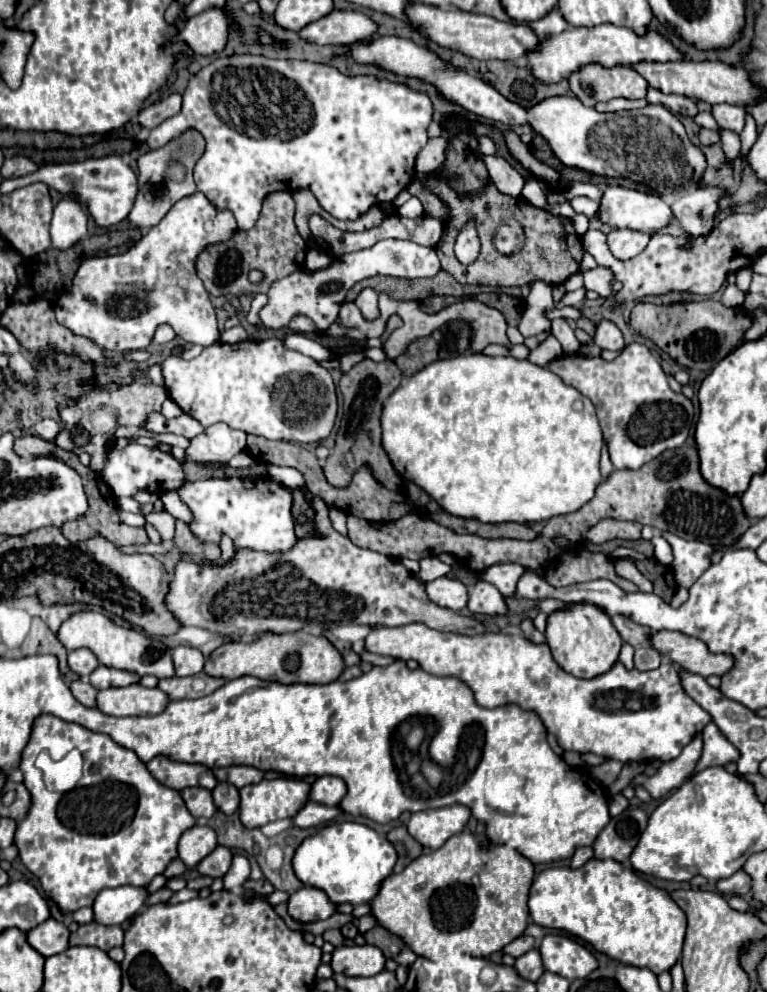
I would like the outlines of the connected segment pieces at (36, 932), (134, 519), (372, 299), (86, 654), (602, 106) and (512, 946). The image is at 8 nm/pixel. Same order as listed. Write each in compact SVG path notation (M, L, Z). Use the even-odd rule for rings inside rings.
M51 917L45 923L33 927L27 933L27 941L43 957L51 957L63 953L69 947L69 929L61 921Z
M119 509L119 519L125 523L125 525L131 525L131 527L145 527L145 517L143 515L139 515L139 513L127 513L127 511L123 511Z
M363 289L363 291L359 293L359 297L355 299L355 305L361 309L363 317L367 317L367 319L375 319L375 317L379 317L377 291L373 291L373 289Z
M75 649L75 651L71 651L67 661L69 661L69 669L75 675L79 675L79 677L87 677L99 667L97 657L89 649Z
M611 99L605 103L597 103L595 109L597 111L623 111L623 109L637 109L637 107L645 107L647 101L629 101L629 99Z
M521 935L521 937L517 937L515 941L511 941L503 951L509 953L509 955L513 955L513 957L521 957L521 955L527 953L529 949L533 949L533 943L535 943L533 937L529 937L529 935Z

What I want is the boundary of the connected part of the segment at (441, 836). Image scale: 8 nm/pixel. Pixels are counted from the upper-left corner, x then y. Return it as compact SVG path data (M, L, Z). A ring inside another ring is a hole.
M455 803L439 809L425 809L413 813L407 829L411 837L415 837L423 847L439 849L449 837L465 829L469 817L469 807Z

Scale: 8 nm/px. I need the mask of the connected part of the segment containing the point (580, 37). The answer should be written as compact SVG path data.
M599 25L593 29L587 27L571 27L559 35L543 35L539 37L537 49L527 51L525 55L527 67L531 75L545 83L559 83L561 79L567 79L571 73L579 71L581 67L589 63L599 63L603 67L617 67L617 65L635 65L641 61L677 61L681 59L681 53L657 31L649 29L645 35L635 35L633 31L617 25Z

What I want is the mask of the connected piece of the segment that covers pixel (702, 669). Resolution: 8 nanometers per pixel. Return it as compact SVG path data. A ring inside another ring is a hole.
M659 631L653 633L651 647L655 647L661 655L669 657L689 673L697 673L701 677L709 675L725 675L735 659L729 653L711 653L705 641L685 635L681 631Z

